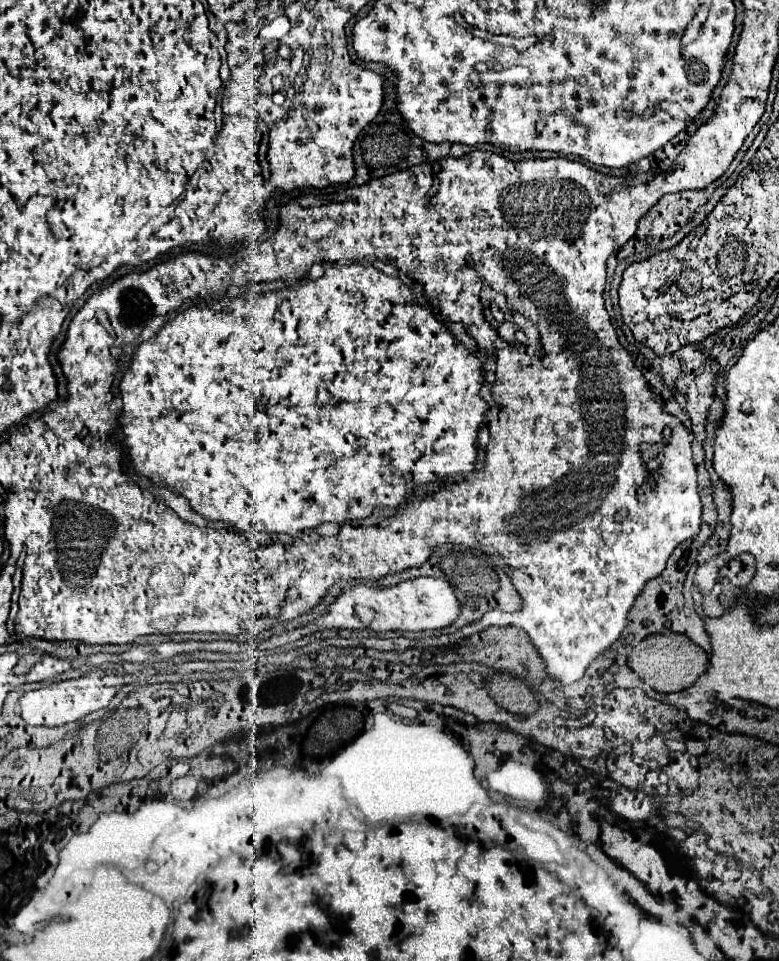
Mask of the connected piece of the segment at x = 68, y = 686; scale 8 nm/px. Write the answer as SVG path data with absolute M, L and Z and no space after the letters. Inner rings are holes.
M91 671L79 679L69 679L69 681L59 681L51 683L43 689L35 689L25 693L19 700L21 717L27 725L57 727L66 723L79 721L99 709L105 709L109 701L119 693L119 689L127 683L135 683L133 675L105 675L99 677L97 671ZM61 712L61 714L55 714Z

